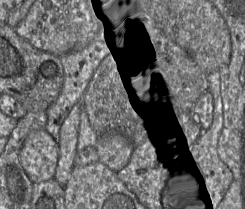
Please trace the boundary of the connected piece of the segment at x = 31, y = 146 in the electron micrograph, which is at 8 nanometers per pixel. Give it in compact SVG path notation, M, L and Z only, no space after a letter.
M45 128L29 133L20 152L20 161L34 184L54 179L58 160L59 144Z

